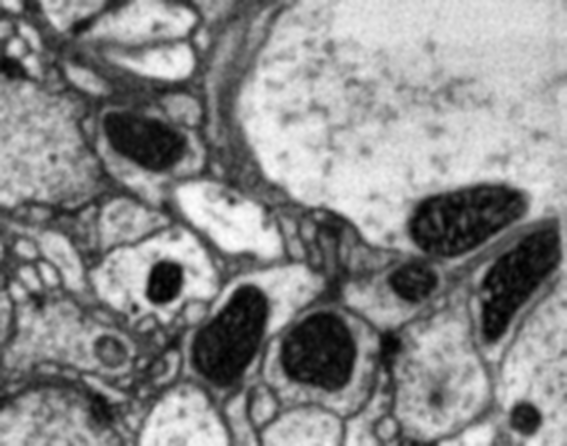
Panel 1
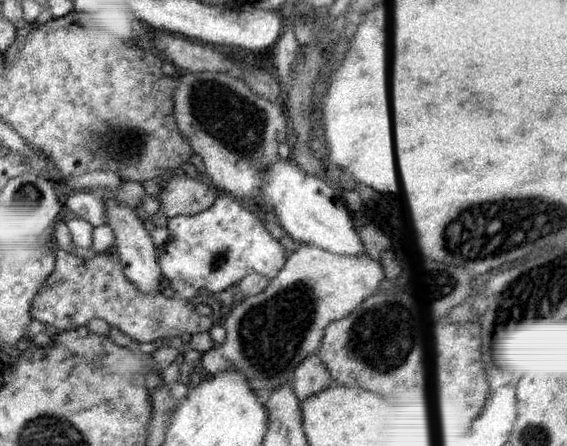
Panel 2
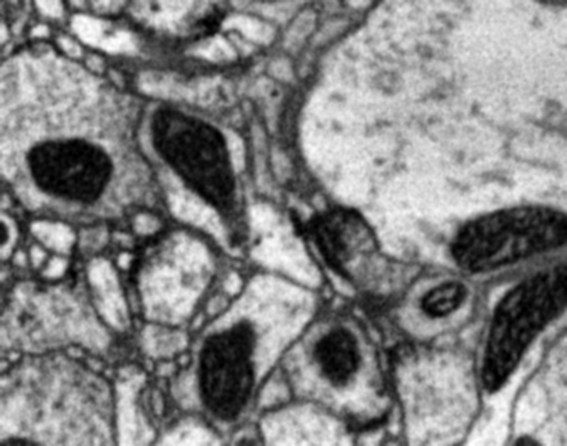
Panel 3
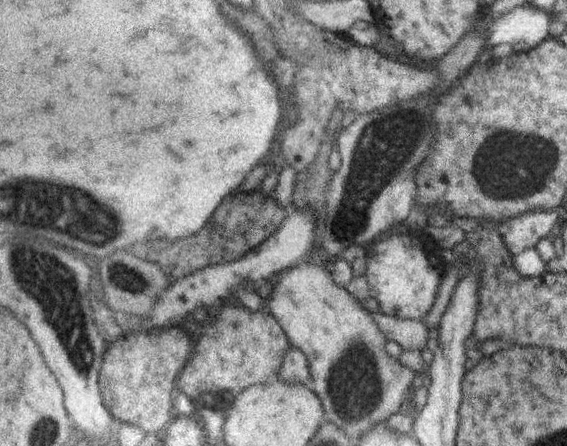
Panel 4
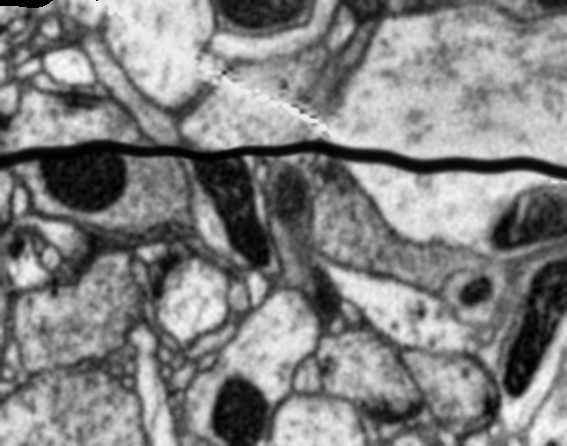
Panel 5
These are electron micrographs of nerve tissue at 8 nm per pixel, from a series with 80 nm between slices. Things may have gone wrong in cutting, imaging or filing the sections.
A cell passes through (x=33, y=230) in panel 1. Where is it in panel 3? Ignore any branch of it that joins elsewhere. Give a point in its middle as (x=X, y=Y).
(x=107, y=294)

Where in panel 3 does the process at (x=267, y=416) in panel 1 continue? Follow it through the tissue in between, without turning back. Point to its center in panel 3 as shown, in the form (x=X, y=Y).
(x=276, y=391)

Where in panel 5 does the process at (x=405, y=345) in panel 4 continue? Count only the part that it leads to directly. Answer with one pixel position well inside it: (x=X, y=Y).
(x=213, y=342)

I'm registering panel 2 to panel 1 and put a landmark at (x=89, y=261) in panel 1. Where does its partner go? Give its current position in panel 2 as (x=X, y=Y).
(x=148, y=226)

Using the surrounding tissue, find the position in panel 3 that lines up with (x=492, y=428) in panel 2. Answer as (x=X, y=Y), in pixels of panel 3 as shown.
(x=492, y=438)

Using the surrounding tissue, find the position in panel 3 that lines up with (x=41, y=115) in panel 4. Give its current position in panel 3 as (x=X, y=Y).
(x=544, y=143)

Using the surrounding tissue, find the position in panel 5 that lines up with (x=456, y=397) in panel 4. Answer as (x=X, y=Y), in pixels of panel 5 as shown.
(x=142, y=416)

